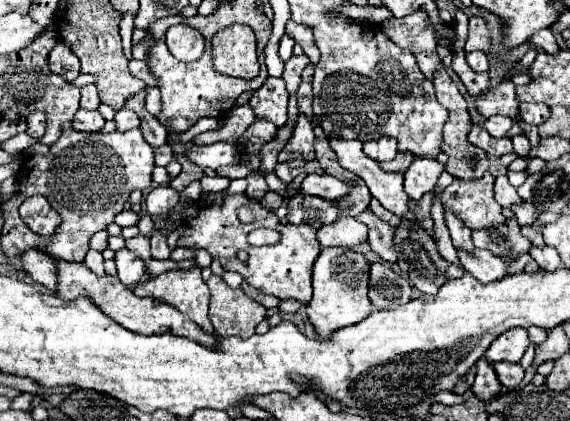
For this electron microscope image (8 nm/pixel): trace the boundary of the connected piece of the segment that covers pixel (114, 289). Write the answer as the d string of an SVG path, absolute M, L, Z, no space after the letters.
M59 262L59 286L57 286L57 296L63 300L73 300L79 296L89 298L93 304L97 304L109 318L119 322L123 328L137 332L137 334L175 334L175 336L185 336L195 340L197 344L203 344L207 348L217 346L215 336L205 334L195 322L191 322L185 314L181 314L177 308L155 300L155 298L137 298L129 288L123 286L123 282L117 276L95 276L91 270L87 270L83 264L73 264L73 262Z

